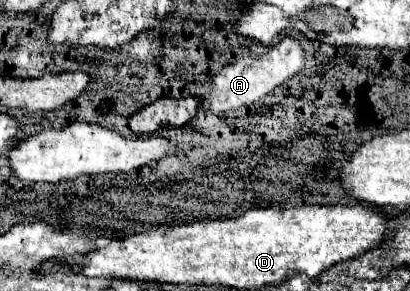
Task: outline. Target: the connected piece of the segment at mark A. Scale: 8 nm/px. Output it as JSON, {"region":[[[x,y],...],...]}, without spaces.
{"region":[[[285,36],[267,54],[261,54],[257,58],[241,58],[237,62],[225,66],[211,80],[211,104],[209,104],[209,110],[215,112],[215,114],[221,114],[221,112],[227,112],[227,110],[237,110],[241,106],[255,104],[259,98],[263,98],[265,94],[273,92],[277,86],[285,84],[295,74],[299,74],[301,68],[305,66],[305,60],[307,60],[307,56],[305,56],[305,50],[301,48],[301,44],[295,38]]]}

